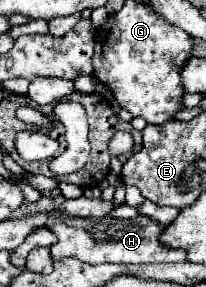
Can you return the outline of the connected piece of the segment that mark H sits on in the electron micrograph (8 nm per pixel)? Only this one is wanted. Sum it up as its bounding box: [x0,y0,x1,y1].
[48,215,186,265]

